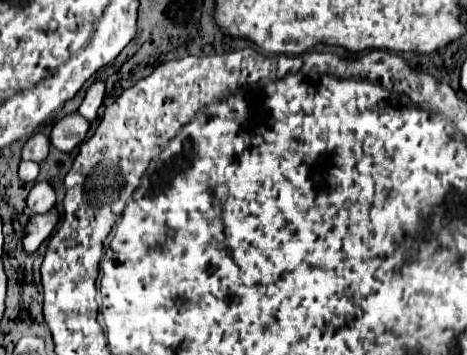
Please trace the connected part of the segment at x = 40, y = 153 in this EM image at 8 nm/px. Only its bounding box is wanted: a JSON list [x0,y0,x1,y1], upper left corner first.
[22,134,48,162]

